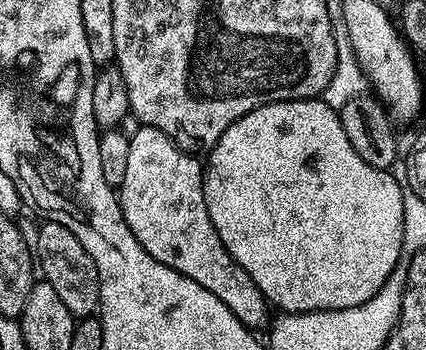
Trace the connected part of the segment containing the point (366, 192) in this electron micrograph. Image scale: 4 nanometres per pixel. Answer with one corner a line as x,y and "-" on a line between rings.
322,97
302,98
288,102
270,102
259,106
253,112
241,116
225,132
221,132
221,140
209,151
205,158
203,172
203,195
205,208
209,212
209,220
213,220
213,228
217,228
217,236
221,236
221,244
233,256
245,272
261,288
268,303
276,311
288,314
310,314
316,310
345,310
365,304
385,285
387,278
400,265
399,257
404,257
403,249
403,191
404,187
394,178
391,170
378,170
373,164
365,164
353,144
349,144
349,136
345,136
345,128
341,128
339,112
332,108

